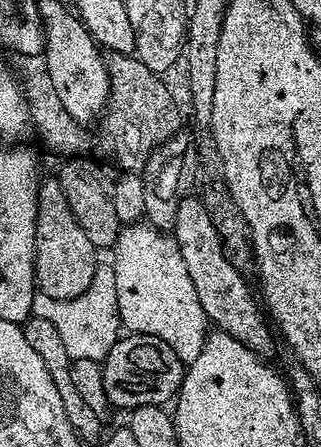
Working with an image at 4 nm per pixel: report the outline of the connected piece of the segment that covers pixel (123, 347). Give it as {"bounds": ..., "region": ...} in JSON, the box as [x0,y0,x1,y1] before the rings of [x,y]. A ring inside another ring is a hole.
{"bounds":[103,333,186,409],"region":[[[125,333],[103,360],[103,389],[114,408],[132,409],[143,405],[165,405],[176,396],[186,364],[175,357],[175,349],[154,335]]]}

